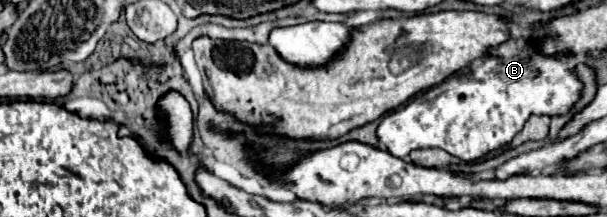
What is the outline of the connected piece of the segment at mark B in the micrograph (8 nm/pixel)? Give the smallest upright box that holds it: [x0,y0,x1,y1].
[376,37,582,161]

